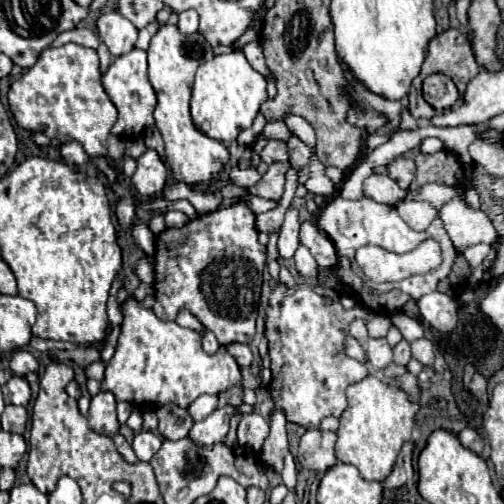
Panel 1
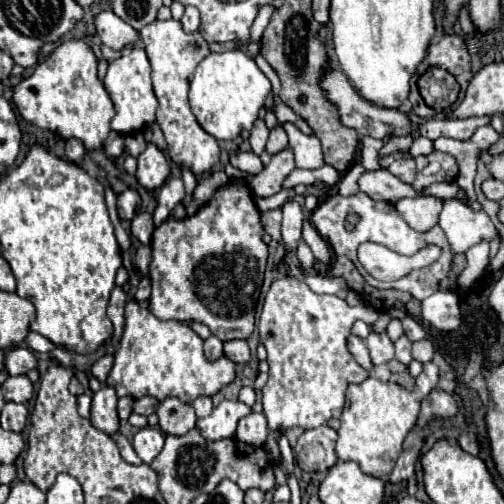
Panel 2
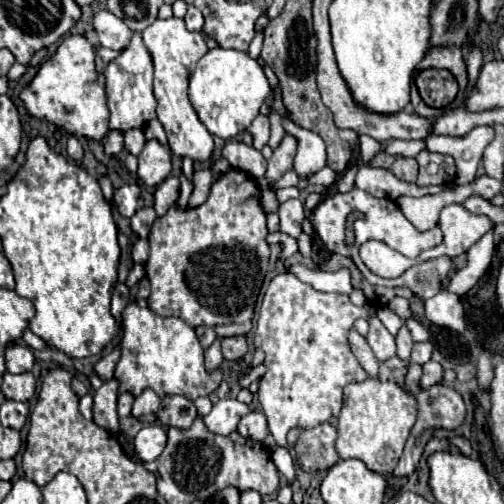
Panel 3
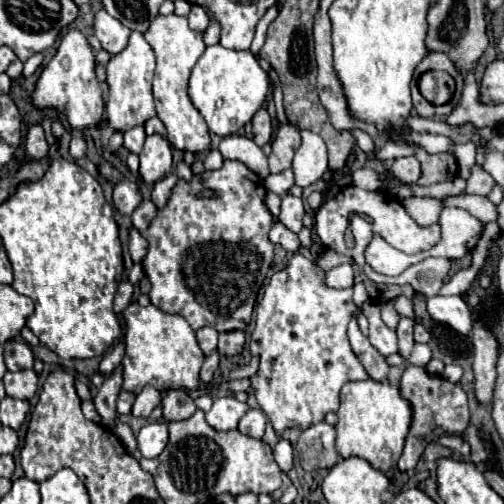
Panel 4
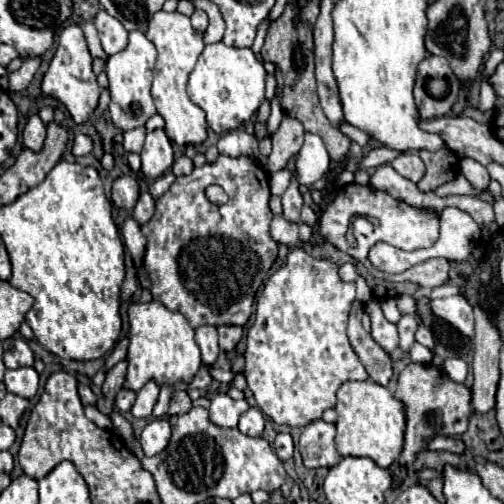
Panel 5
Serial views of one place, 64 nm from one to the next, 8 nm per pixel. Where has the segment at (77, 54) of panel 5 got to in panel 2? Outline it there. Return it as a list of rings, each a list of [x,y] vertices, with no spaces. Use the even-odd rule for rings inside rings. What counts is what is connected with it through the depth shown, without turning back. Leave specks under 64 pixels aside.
[[[66,40],[48,54],[30,76],[14,86],[12,102],[20,118],[42,130],[60,134],[64,140],[78,138],[86,150],[100,150],[110,132],[114,104],[98,80],[98,58],[82,40]]]

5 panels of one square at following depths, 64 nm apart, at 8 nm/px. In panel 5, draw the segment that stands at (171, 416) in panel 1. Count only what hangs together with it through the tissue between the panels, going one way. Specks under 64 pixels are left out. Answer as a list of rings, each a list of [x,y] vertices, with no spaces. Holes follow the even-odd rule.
[[[174,390],[172,400],[170,400],[170,408],[166,416],[178,416],[178,414],[186,414],[192,408],[192,400],[184,390]]]

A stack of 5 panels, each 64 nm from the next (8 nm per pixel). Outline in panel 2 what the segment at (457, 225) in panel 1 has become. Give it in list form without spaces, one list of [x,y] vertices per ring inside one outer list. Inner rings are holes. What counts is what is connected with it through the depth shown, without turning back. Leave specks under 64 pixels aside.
[[[458,198],[446,200],[440,212],[440,226],[454,254],[466,252],[470,246],[496,238],[496,226],[484,210],[472,210]]]

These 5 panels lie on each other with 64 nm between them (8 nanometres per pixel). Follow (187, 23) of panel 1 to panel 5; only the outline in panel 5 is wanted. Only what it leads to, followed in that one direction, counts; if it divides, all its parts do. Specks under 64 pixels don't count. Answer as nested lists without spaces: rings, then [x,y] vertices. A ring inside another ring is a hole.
[[[194,10],[190,20],[192,20],[192,28],[198,32],[204,32],[208,28],[208,16],[204,10]]]

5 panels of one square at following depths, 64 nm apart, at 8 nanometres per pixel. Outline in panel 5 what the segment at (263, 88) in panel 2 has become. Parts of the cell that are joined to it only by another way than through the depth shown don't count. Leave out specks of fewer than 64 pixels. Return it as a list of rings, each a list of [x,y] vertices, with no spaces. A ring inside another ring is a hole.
[[[222,42],[208,44],[200,54],[188,82],[190,100],[206,112],[206,122],[216,134],[236,130],[264,100],[266,70],[250,48],[230,48]]]

